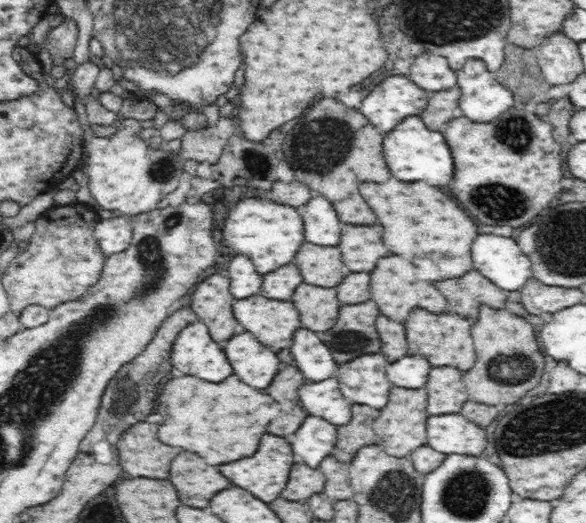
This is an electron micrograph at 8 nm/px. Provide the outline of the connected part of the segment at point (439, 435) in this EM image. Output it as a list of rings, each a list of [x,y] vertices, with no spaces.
[[[461,413],[428,417],[428,446],[444,455],[480,457],[488,450],[488,434]]]

